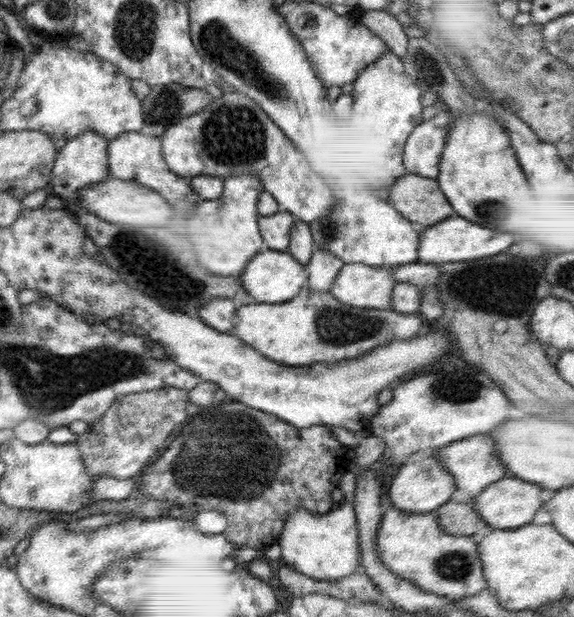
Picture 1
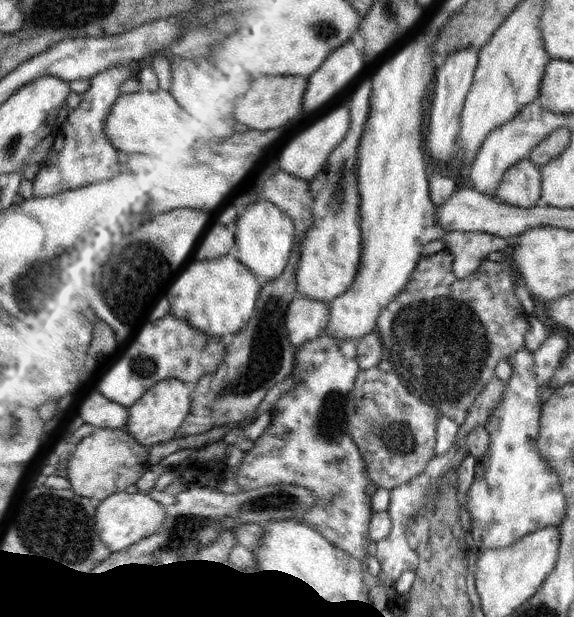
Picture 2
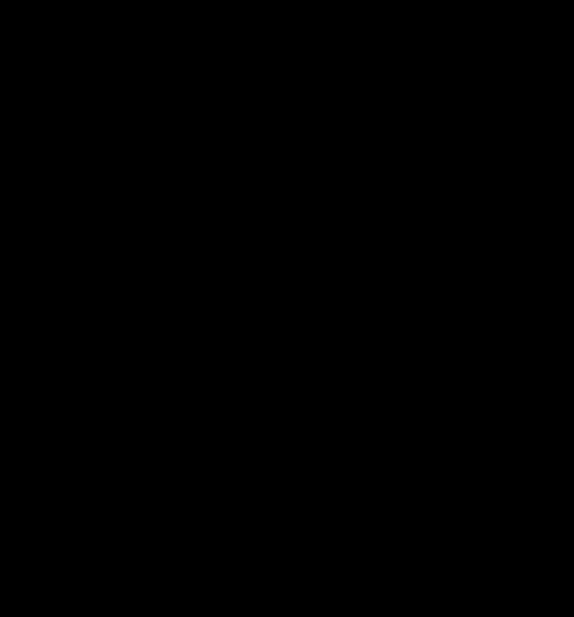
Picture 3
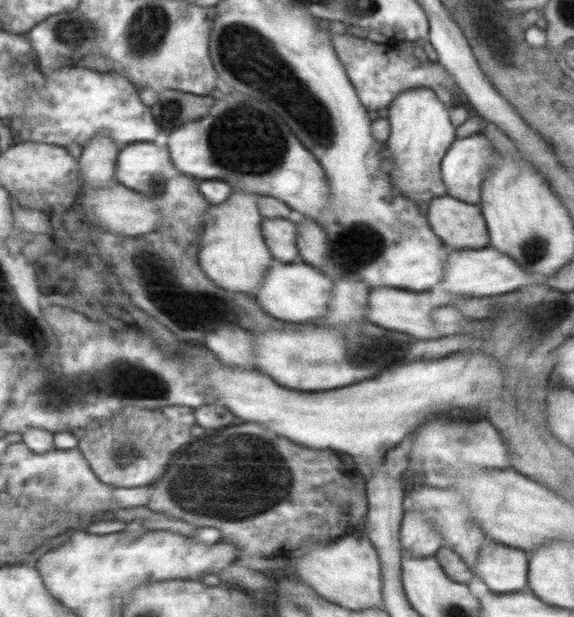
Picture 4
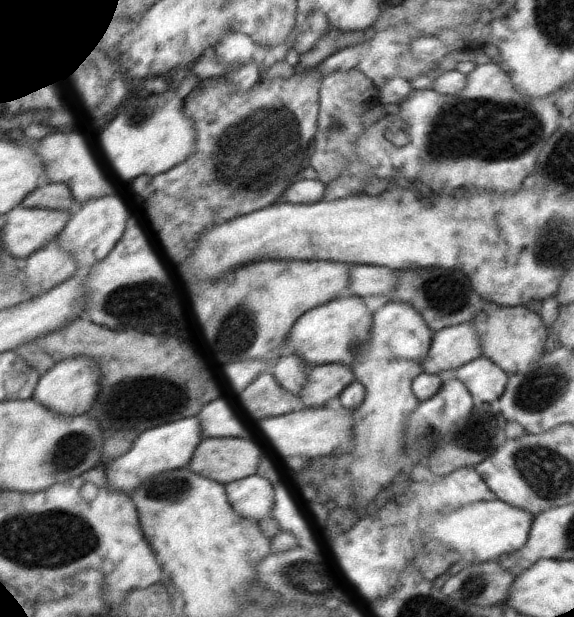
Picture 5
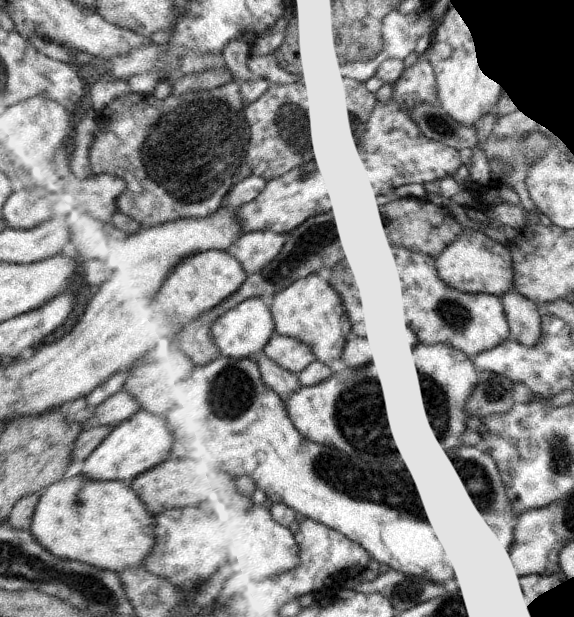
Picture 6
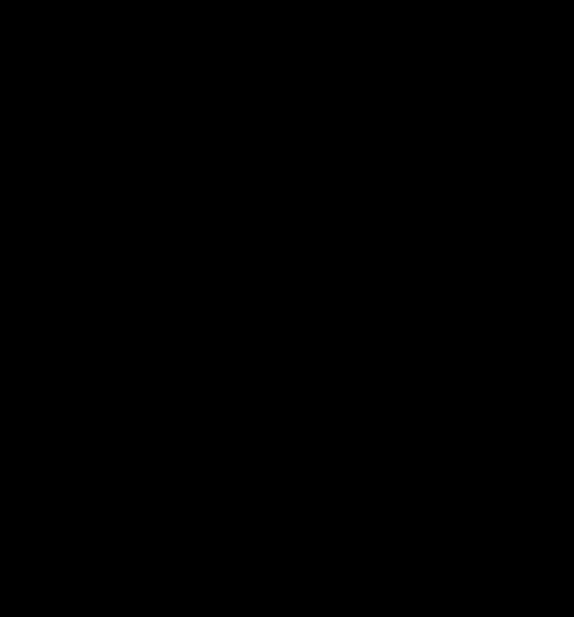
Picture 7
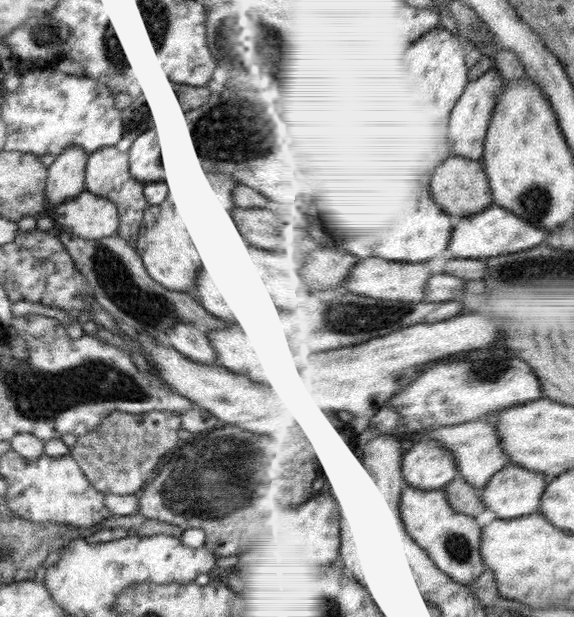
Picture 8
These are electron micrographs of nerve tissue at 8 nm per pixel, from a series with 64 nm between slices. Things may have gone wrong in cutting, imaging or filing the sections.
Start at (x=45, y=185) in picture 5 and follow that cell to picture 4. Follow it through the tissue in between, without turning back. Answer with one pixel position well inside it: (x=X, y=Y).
(x=453, y=565)

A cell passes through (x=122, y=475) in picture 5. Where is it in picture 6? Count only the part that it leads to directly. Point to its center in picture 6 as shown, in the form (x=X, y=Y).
(x=139, y=441)

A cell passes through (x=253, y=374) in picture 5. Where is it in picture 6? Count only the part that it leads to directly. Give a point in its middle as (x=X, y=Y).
(x=159, y=385)

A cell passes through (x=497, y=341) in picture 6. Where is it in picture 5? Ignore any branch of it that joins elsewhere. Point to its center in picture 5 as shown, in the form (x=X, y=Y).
(x=483, y=381)

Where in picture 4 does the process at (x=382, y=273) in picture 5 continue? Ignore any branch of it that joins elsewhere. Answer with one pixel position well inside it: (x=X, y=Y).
(x=234, y=347)

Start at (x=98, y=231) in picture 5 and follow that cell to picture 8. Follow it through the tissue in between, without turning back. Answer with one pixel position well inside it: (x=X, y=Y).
(x=426, y=467)

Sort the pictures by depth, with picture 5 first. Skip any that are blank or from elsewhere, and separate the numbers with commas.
5, 1, 8, 4, 2, 6

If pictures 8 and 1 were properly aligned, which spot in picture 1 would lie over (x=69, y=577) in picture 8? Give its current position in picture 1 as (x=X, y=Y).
(x=42, y=562)

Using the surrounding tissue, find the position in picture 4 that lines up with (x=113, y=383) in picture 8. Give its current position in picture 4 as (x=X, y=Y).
(x=133, y=381)

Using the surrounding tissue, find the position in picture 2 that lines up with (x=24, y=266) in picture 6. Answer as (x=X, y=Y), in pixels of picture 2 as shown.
(x=491, y=137)

